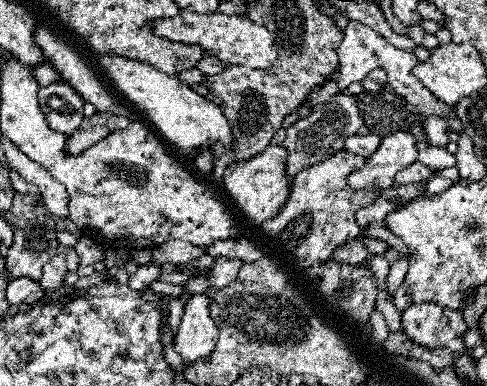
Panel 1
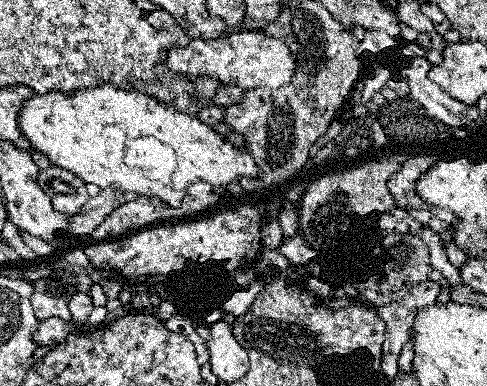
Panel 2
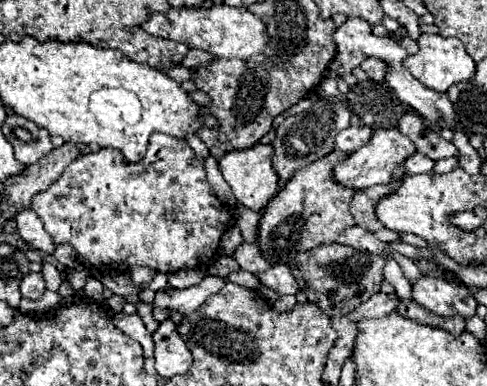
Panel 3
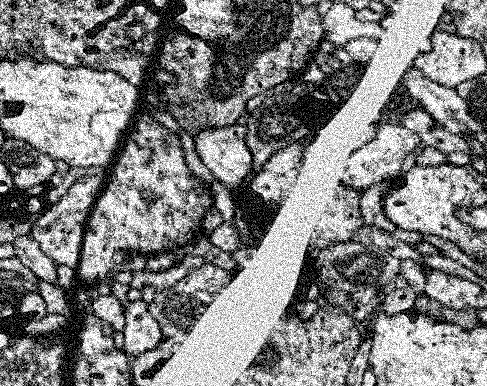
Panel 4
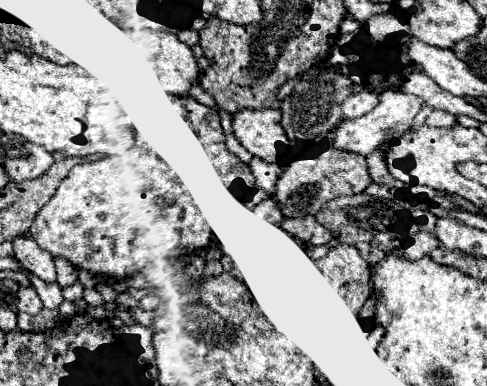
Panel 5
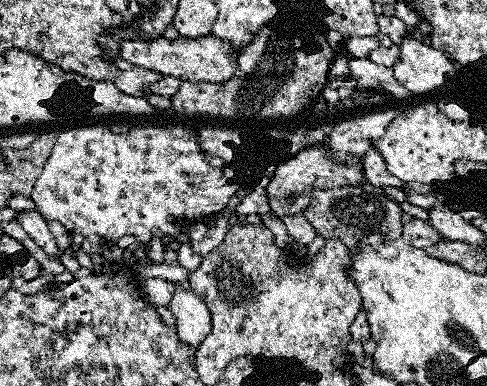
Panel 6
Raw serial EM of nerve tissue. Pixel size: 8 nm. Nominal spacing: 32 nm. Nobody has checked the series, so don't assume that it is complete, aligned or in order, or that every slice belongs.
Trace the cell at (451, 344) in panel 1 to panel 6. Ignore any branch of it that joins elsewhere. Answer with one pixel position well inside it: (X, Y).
(455, 228)

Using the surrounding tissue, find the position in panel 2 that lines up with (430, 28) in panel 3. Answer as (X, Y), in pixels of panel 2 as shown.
(451, 35)

